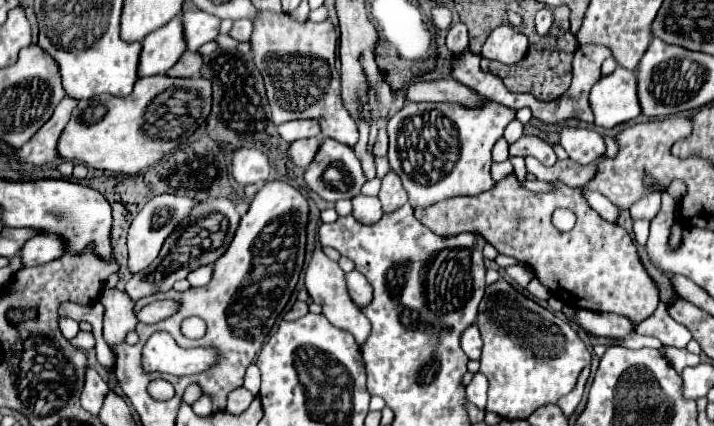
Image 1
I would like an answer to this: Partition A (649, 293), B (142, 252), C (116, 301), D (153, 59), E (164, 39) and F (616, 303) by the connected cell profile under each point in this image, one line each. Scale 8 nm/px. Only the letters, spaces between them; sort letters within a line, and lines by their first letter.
A F
B
C
D E

